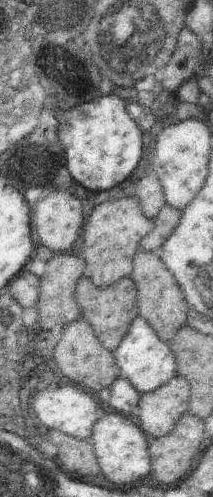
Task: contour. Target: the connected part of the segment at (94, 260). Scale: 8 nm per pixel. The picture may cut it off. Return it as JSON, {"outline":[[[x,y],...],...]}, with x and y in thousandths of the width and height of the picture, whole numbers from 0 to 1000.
{"outline":[[[648,396],[573,402],[554,398],[507,406],[479,402],[479,410],[441,414],[432,429],[418,431],[376,477],[385,485],[362,495],[362,505],[399,527],[390,555],[418,559],[465,581],[498,579],[582,557],[610,557],[648,493],[714,457],[718,445],[667,431]]]}

